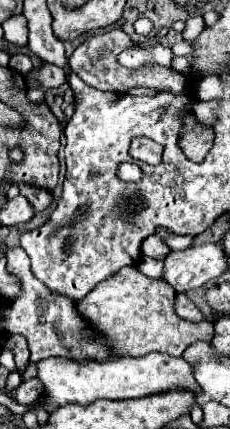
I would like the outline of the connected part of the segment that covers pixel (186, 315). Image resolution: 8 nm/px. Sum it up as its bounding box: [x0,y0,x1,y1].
[174,294,206,322]

